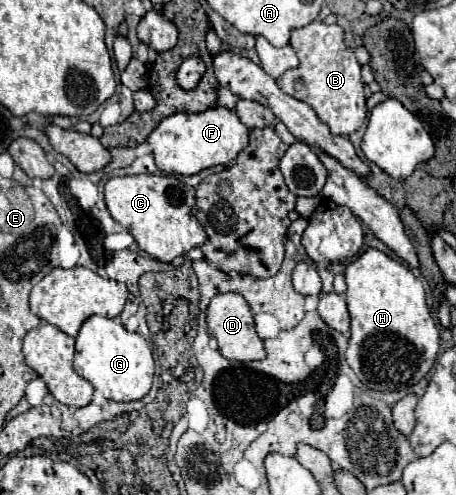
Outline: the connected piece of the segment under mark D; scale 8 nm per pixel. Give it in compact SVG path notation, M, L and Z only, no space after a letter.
M217 294L209 308L207 308L207 326L211 336L219 342L219 352L227 360L237 360L237 362L253 362L253 360L263 360L265 358L265 348L263 340L255 332L255 322L249 304L241 294Z

